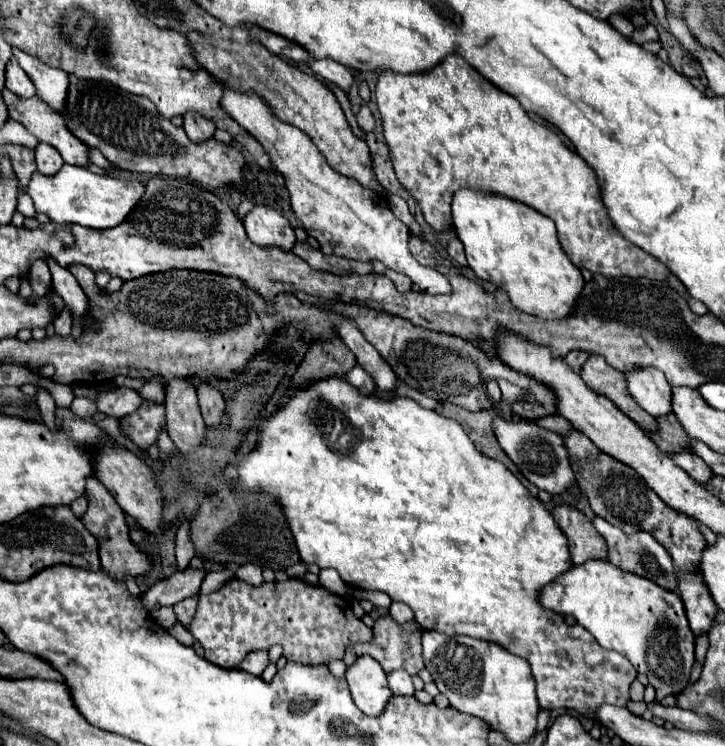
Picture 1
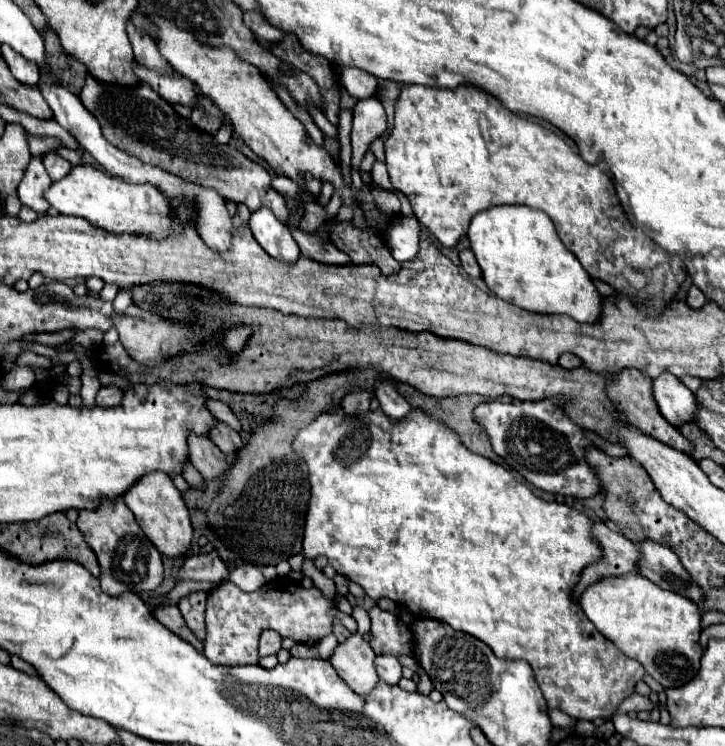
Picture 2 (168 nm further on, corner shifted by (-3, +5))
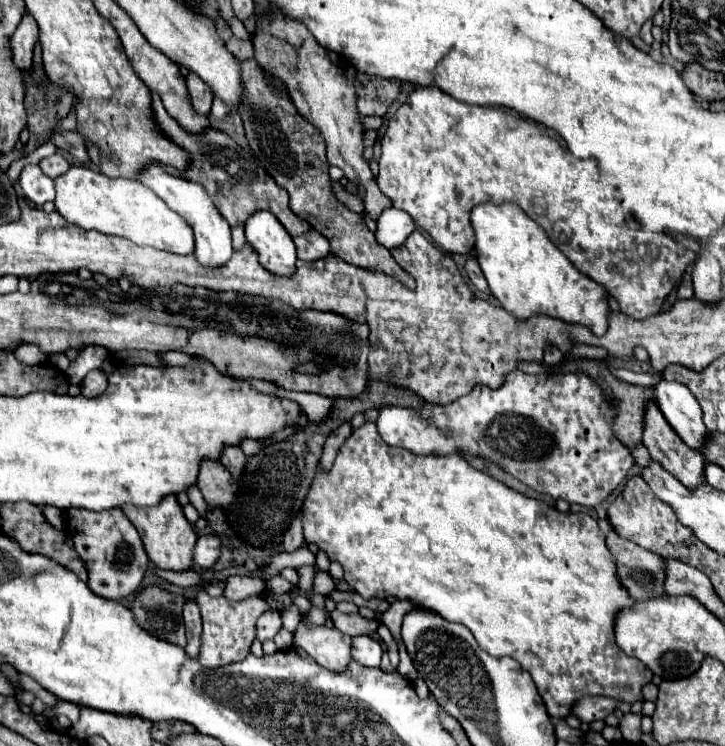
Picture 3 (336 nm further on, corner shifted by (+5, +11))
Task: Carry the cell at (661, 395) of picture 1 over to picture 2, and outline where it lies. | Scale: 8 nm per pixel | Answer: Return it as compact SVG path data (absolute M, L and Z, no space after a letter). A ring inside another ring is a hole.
M660 375L654 379L654 397L660 413L674 427L698 421L698 405L694 393L674 375Z

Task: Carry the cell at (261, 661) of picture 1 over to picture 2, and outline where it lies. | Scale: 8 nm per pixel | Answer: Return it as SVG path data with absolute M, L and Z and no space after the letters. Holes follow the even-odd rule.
M264 631L264 635L260 635L260 657L266 655L276 655L282 649L282 635L278 631Z

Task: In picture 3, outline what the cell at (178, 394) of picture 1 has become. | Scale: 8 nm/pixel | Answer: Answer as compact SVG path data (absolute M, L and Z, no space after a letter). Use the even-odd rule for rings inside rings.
M202 459L198 473L198 487L212 507L228 507L236 493L236 481L230 471L214 459Z

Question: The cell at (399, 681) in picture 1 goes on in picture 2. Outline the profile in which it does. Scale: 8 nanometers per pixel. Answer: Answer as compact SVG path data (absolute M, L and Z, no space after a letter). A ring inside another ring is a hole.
M376 655L374 663L376 663L376 673L382 681L396 685L398 679L402 677L402 665L394 655Z

